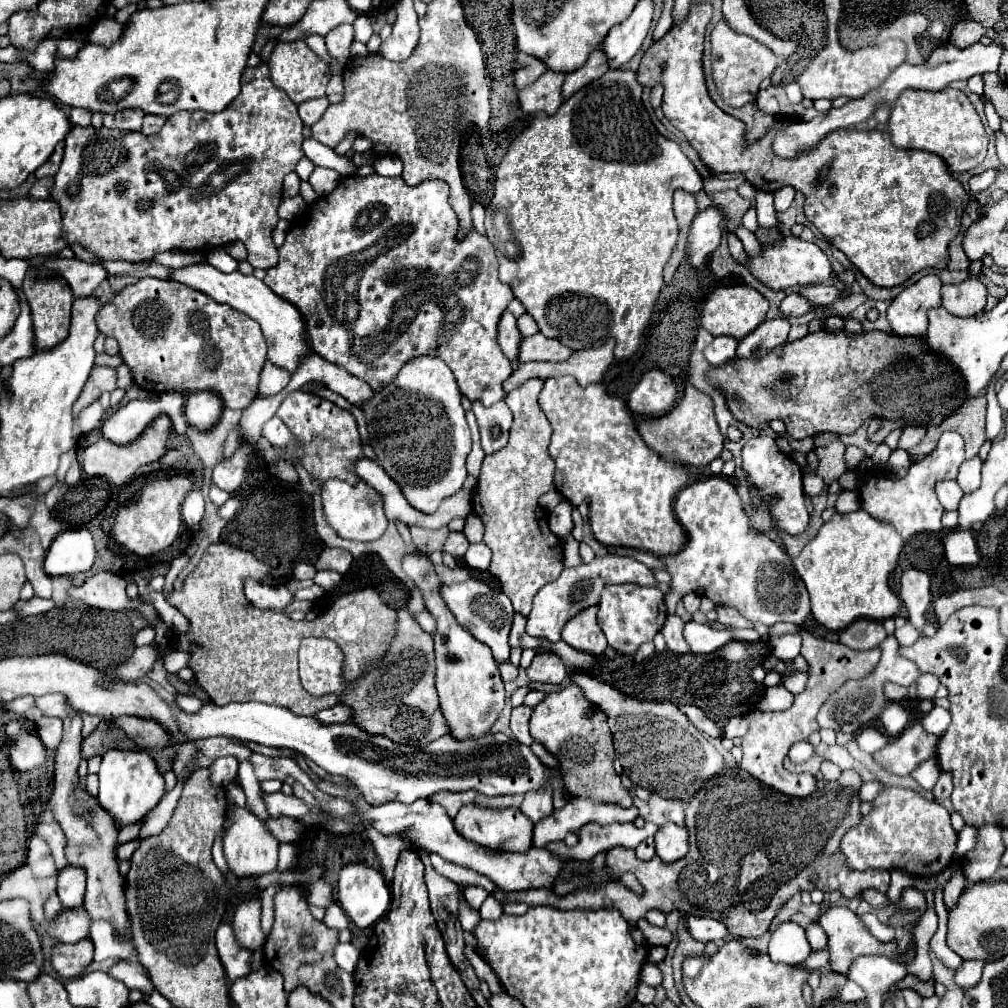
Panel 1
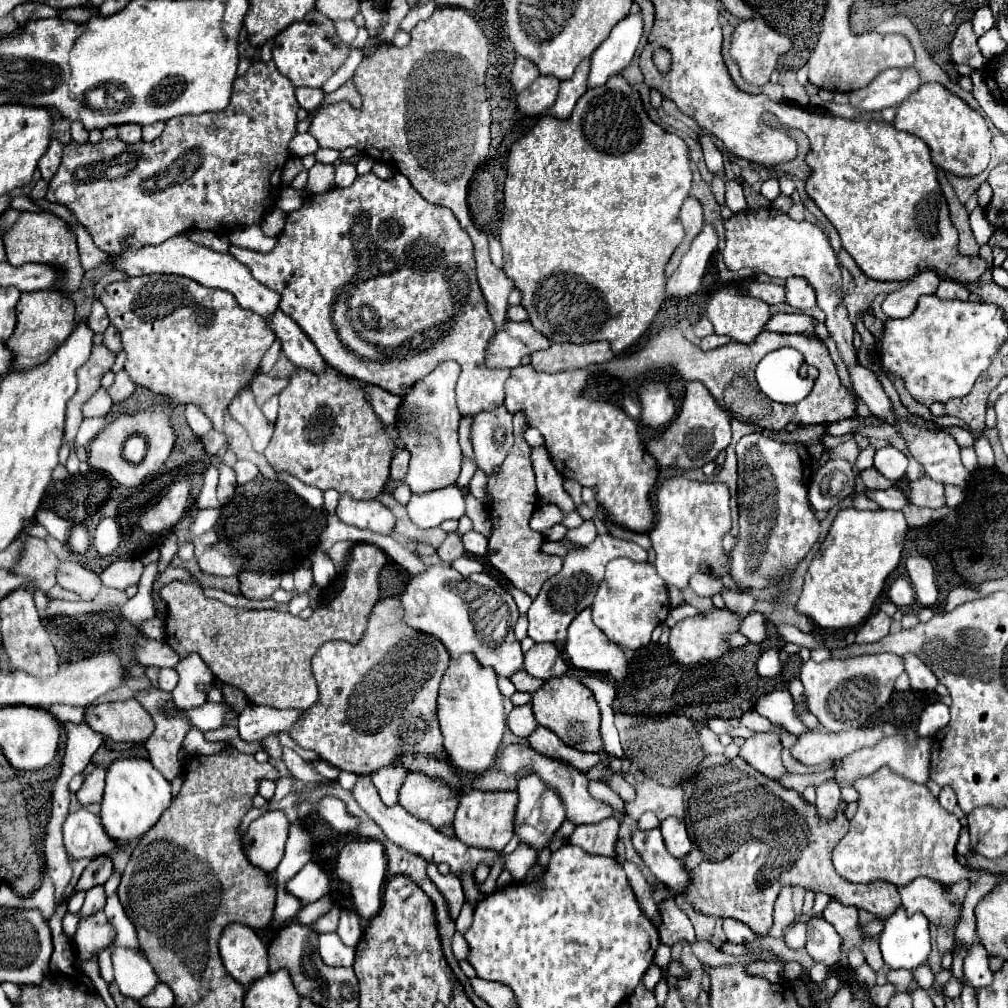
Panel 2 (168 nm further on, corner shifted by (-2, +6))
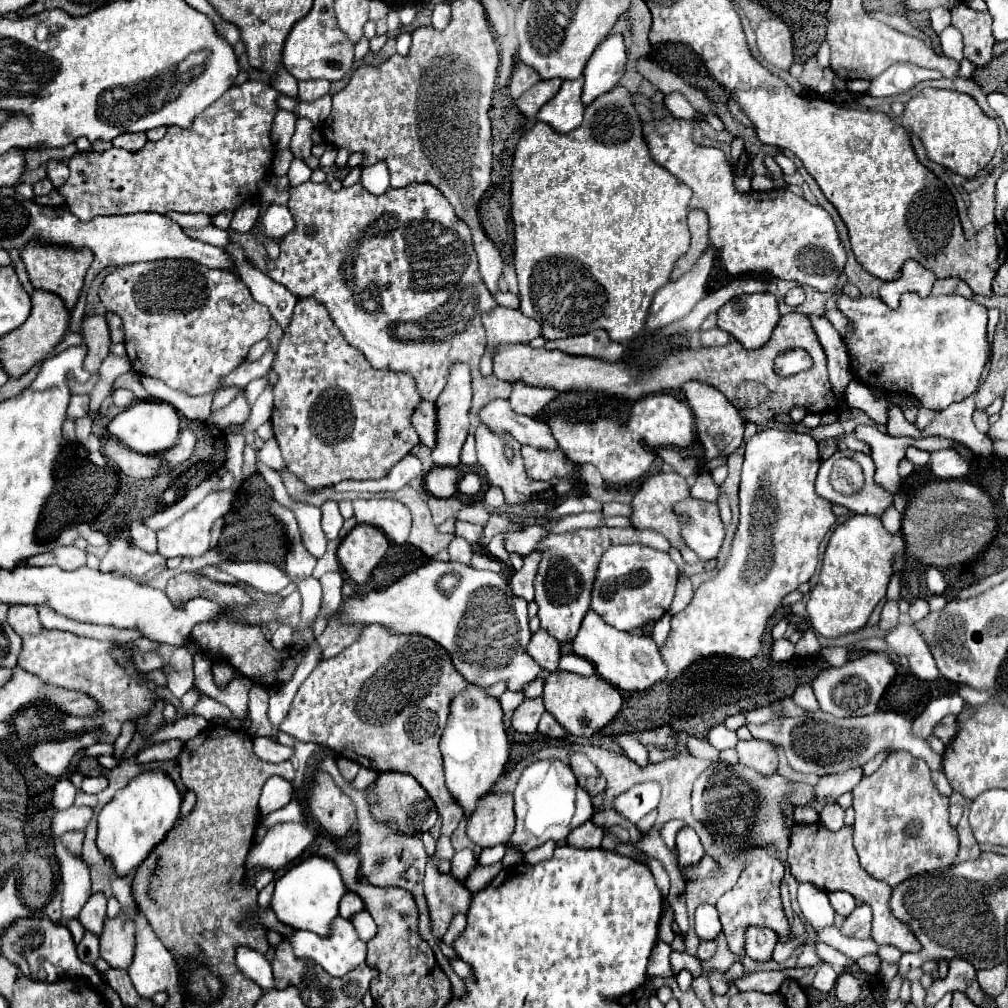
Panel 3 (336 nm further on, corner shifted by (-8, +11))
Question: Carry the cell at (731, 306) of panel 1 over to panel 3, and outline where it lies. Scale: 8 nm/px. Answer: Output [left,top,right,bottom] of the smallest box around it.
[718,294,780,348]

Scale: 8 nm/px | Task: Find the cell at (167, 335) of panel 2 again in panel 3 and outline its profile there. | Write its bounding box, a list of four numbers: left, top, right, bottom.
[98,260,272,396]

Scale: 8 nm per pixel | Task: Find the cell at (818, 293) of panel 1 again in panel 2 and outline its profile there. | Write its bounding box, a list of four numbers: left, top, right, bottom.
[784,277,816,309]

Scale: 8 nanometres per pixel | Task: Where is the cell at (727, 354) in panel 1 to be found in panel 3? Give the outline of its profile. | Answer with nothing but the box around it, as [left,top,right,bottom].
[700,328,732,346]

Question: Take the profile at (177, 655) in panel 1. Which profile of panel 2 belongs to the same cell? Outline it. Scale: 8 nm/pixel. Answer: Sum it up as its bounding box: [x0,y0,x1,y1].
[134,637,180,667]

